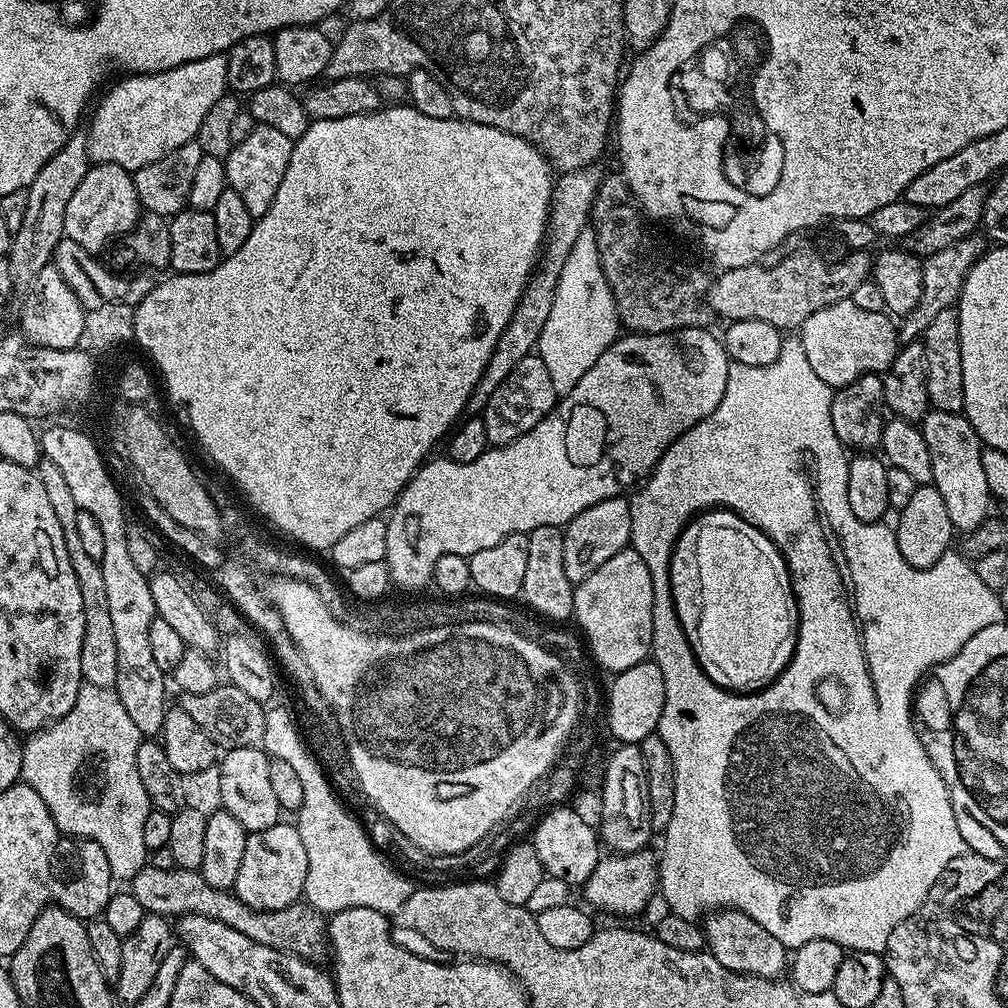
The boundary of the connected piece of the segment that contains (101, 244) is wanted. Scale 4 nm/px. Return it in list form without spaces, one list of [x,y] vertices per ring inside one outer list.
[[[92,164],[86,178],[78,182],[78,190],[66,202],[64,235],[67,239],[78,242],[93,254],[107,249],[134,227],[142,215],[138,190],[132,181],[133,173],[122,166],[113,164]]]

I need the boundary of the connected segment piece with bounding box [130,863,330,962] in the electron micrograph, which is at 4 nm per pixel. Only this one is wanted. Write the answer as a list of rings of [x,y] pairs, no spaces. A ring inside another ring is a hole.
[[[151,863],[132,876],[130,891],[134,898],[138,898],[145,913],[153,916],[179,918],[189,914],[202,914],[206,918],[226,922],[226,926],[234,926],[238,934],[246,934],[246,938],[262,946],[291,952],[294,956],[313,962],[320,962],[330,952],[330,944],[326,939],[328,920],[325,913],[312,908],[307,902],[297,902],[282,910],[254,912],[250,906],[246,906],[246,902],[242,902],[242,898],[236,896],[235,891],[210,886],[210,882],[206,882],[206,878],[202,878],[202,874],[195,868],[158,870],[158,866]]]

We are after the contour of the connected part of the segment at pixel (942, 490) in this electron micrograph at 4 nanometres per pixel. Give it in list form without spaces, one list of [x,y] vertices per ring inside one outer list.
[[[935,410],[929,411],[924,417],[919,430],[930,450],[930,466],[934,466],[932,484],[938,494],[942,494],[942,502],[946,502],[946,514],[950,514],[953,529],[960,534],[973,532],[982,526],[984,520],[989,519],[988,507],[994,504],[993,494],[986,486],[986,474],[982,470],[979,434],[974,426],[970,426],[967,416],[959,412]]]

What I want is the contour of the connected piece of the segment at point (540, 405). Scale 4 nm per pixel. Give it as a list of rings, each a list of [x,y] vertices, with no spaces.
[[[538,354],[522,358],[522,362],[518,362],[510,374],[506,374],[506,382],[502,382],[498,390],[490,394],[490,402],[484,407],[482,419],[489,445],[509,444],[522,438],[522,434],[534,430],[542,418],[552,413],[557,399],[554,382],[550,382],[550,370],[546,370],[546,362],[542,362]]]

